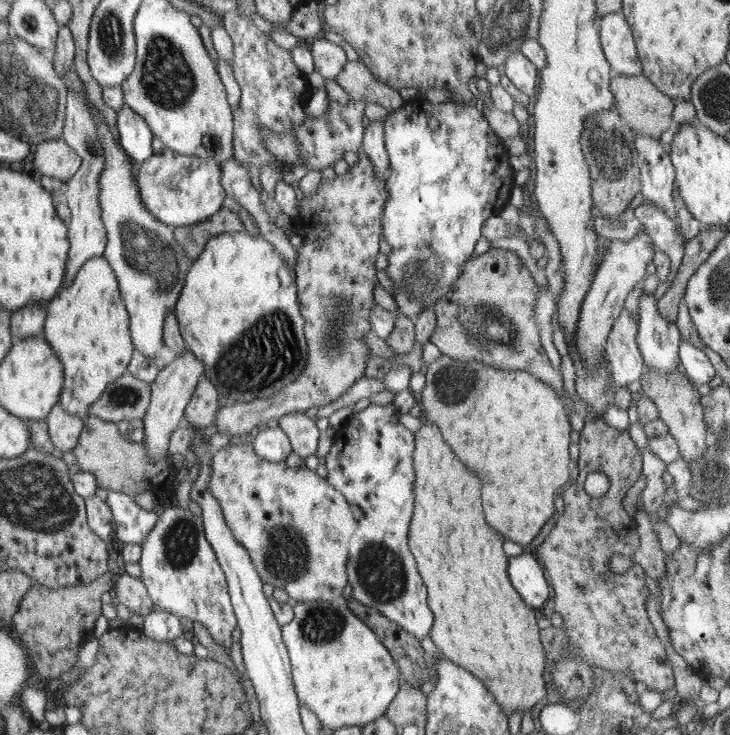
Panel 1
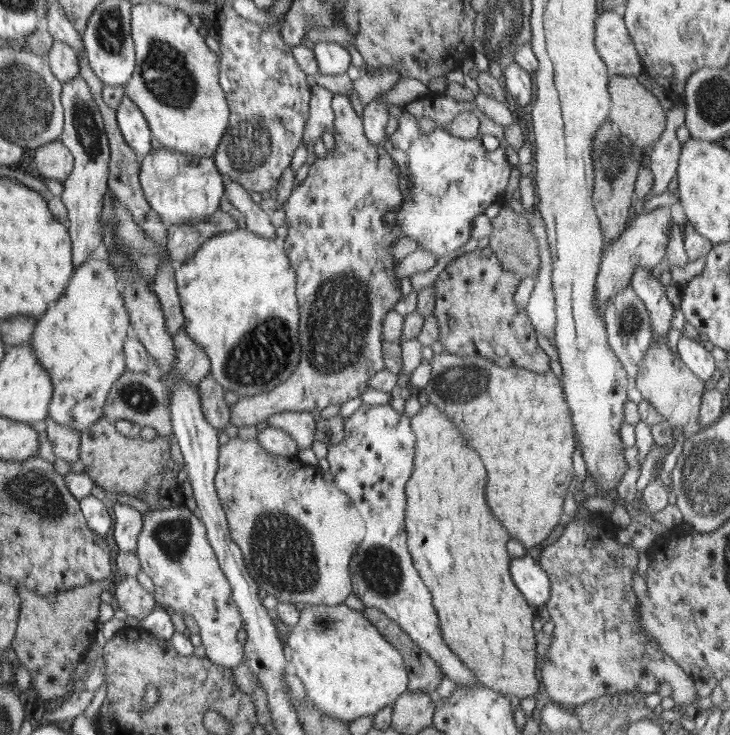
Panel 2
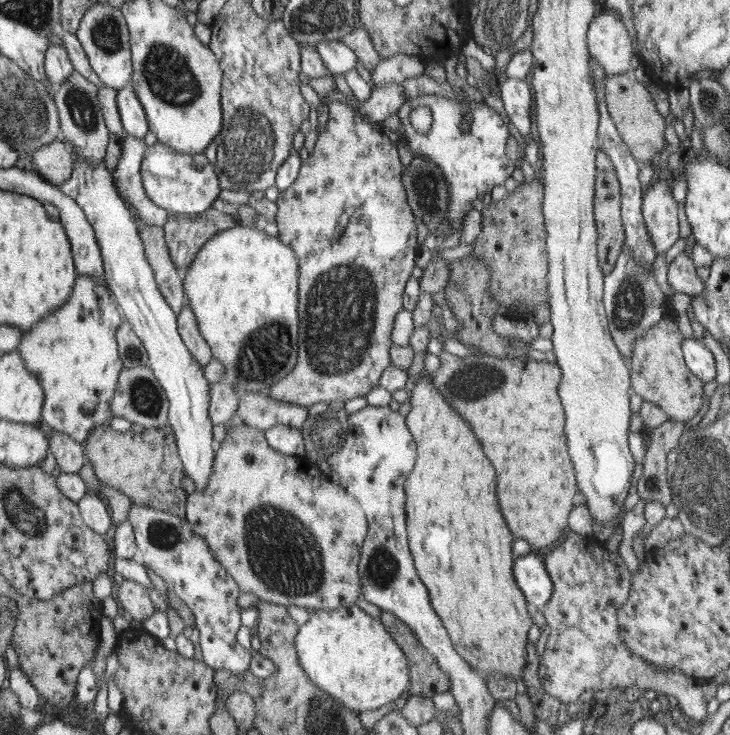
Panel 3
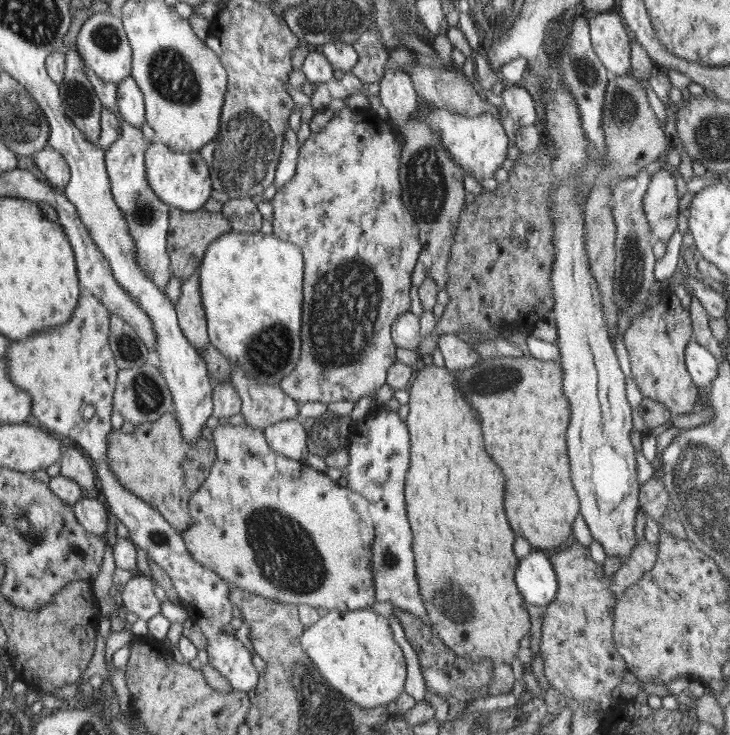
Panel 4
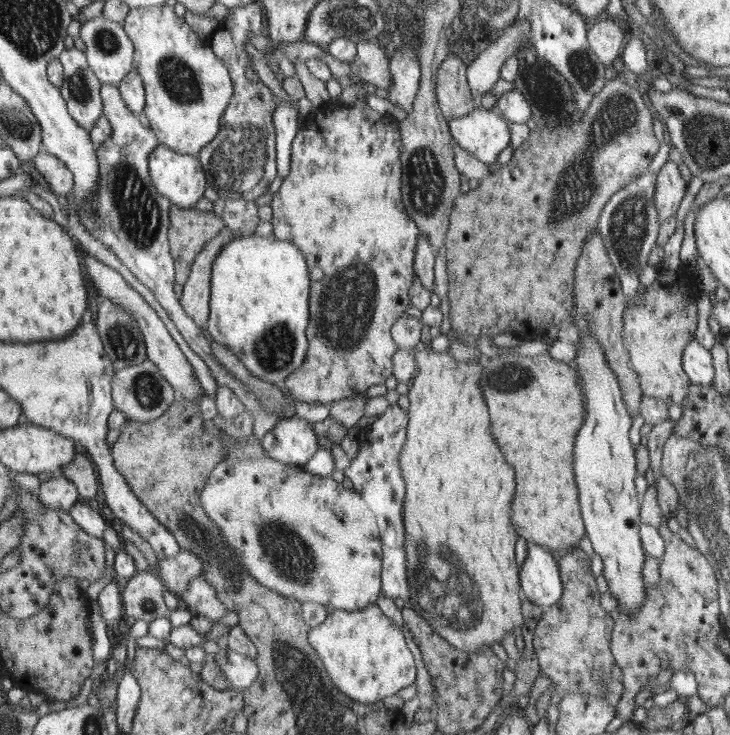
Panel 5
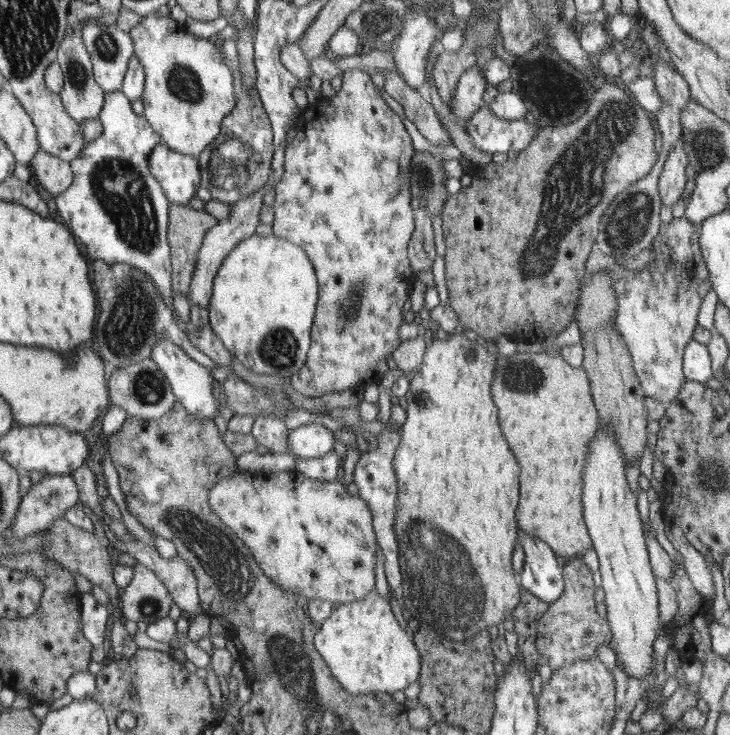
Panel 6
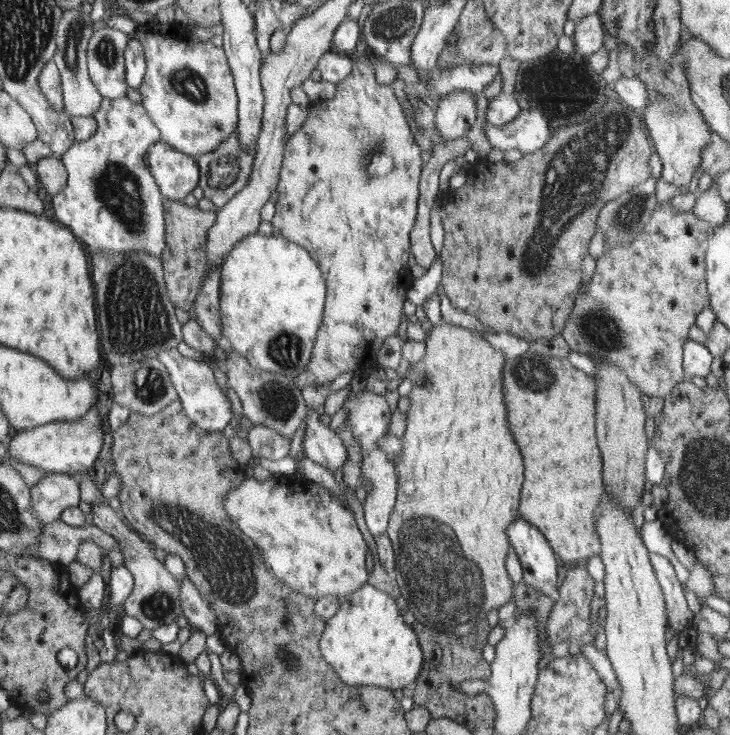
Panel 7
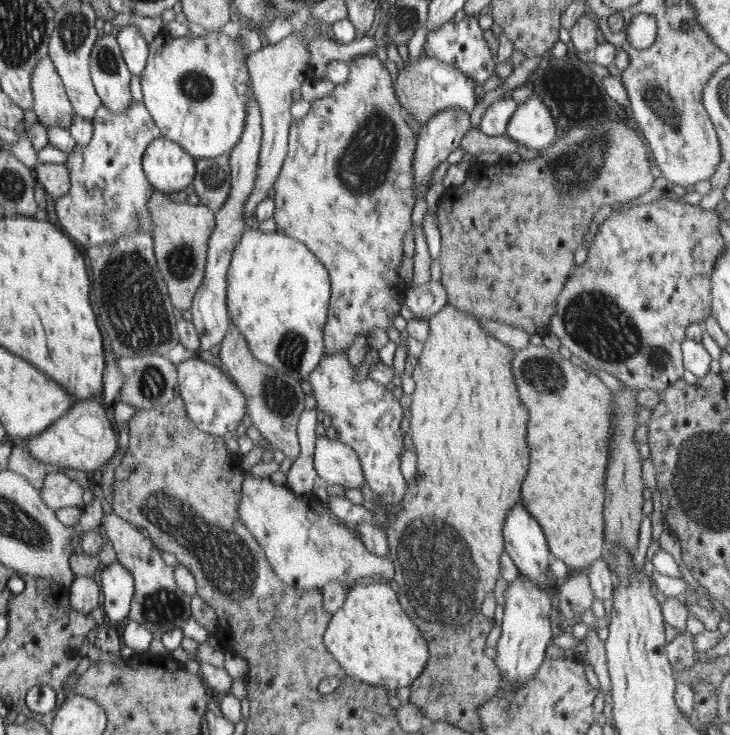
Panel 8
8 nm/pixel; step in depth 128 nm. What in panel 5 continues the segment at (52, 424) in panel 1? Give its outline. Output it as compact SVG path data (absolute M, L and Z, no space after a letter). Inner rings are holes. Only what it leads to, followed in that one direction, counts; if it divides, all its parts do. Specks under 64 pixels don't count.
M77 454L75 462L64 466L60 475L78 485L80 498L83 501L94 503L99 485L99 479L94 472L95 466L88 456L84 457Z

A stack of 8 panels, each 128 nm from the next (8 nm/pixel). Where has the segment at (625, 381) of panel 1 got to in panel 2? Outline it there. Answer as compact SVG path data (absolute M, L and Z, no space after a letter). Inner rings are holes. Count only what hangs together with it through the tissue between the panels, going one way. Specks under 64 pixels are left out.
M629 284L622 292L609 300L606 312L604 312L604 318L608 344L626 369L627 378L633 383L642 359L646 356L648 347L651 345L652 325L650 325L650 313L648 313L648 309Z

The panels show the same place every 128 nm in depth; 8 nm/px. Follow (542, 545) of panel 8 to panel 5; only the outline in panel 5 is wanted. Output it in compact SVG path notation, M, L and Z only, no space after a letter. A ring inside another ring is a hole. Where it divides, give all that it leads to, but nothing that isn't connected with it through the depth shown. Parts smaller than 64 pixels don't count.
M528 543L527 556L520 571L525 598L534 604L549 608L558 603L563 584L558 576L558 565L543 545Z

